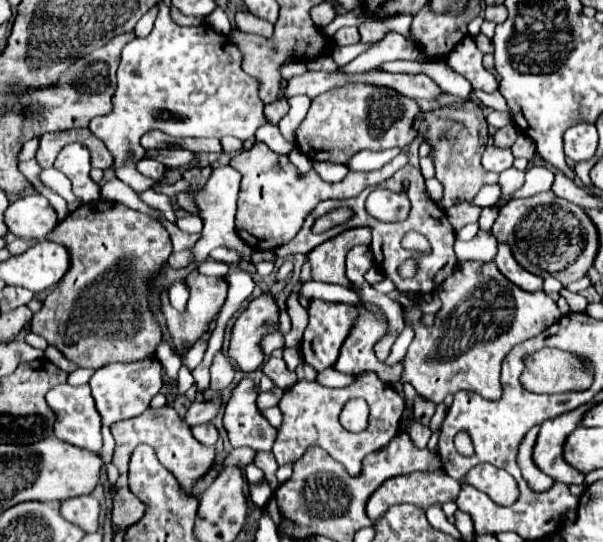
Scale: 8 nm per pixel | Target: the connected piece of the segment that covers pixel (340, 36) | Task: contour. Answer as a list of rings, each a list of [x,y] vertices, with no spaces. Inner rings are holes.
[[[355,26],[343,27],[335,33],[334,40],[338,46],[357,44],[360,40],[359,30]]]

